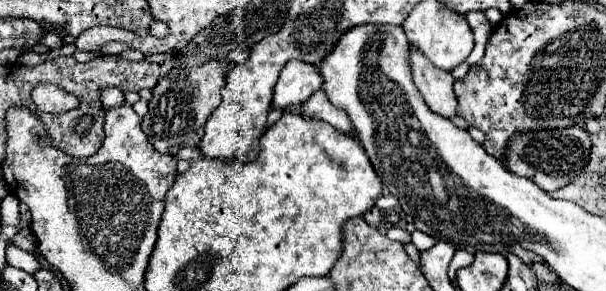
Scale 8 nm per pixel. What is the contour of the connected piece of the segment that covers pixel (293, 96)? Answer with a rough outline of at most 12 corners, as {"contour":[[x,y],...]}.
{"contour":[[287,62],[271,106],[285,110],[321,90],[323,80],[307,62]]}

